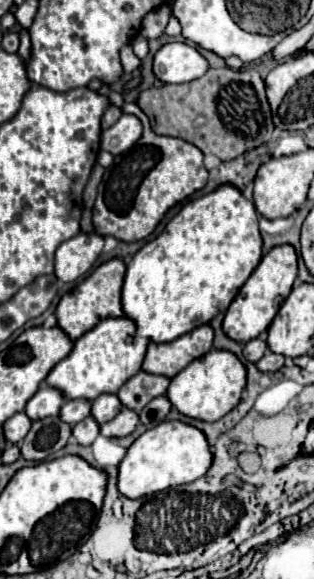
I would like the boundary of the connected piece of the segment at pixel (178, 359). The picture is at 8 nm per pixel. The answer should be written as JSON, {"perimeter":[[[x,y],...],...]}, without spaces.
{"perimeter":[[[202,325],[170,343],[150,343],[142,363],[142,371],[152,375],[174,377],[190,361],[206,355],[212,349],[212,327]]]}

